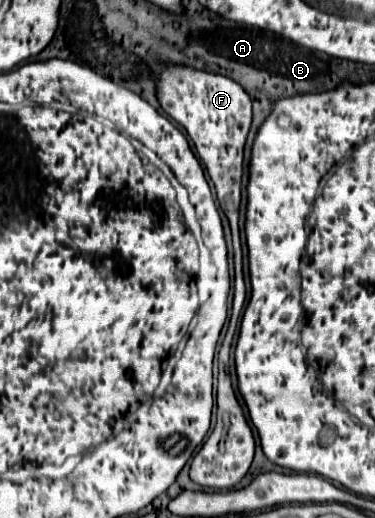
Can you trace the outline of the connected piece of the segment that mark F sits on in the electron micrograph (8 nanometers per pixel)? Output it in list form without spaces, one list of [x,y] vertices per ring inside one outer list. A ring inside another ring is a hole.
[[[165,68],[157,80],[157,98],[161,108],[187,130],[193,140],[199,158],[203,160],[217,192],[217,200],[231,224],[233,248],[235,248],[235,285],[232,302],[231,326],[225,344],[219,352],[221,364],[229,362],[233,336],[239,328],[239,320],[245,306],[245,280],[243,280],[243,256],[239,238],[239,206],[241,206],[241,180],[243,180],[243,150],[247,134],[251,128],[251,98],[249,94],[231,78],[209,72],[191,72],[191,68]]]

